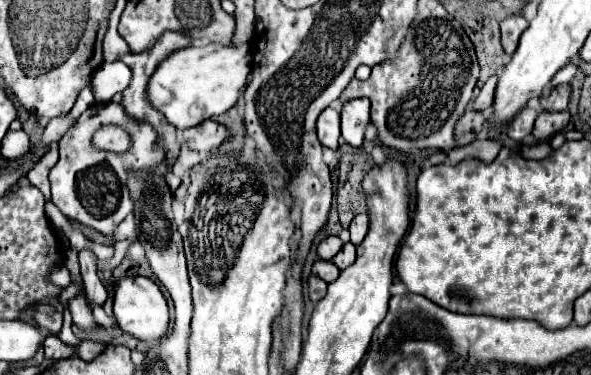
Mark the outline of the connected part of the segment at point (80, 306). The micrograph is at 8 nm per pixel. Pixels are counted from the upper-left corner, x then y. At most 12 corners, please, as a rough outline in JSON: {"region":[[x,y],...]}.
{"region":[[85,296],[69,300],[73,322],[81,330],[99,328]]}

